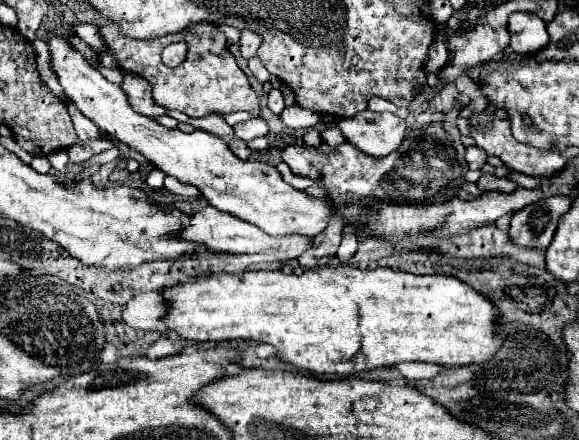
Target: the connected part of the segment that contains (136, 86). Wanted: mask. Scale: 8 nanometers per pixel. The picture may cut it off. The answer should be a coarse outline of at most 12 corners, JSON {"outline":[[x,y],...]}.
{"outline":[[124,74],[120,86],[138,114],[164,116],[152,100],[150,84]]}

